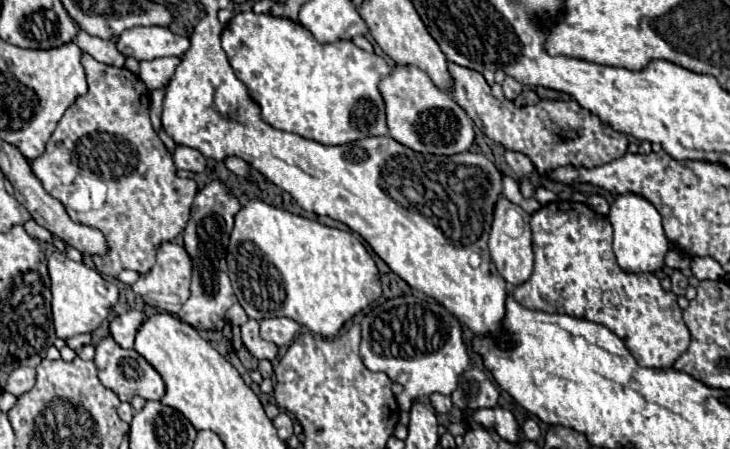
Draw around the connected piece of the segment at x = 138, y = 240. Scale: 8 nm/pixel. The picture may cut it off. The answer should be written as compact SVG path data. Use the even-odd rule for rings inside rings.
M87 53L81 55L81 63L89 89L65 111L43 155L31 161L31 171L41 181L43 189L65 205L71 219L103 231L111 251L103 257L93 255L99 273L107 277L117 277L123 269L147 273L155 263L157 247L165 241L173 241L187 225L197 185L193 179L179 179L175 175L177 169L171 153L149 121L149 89L145 83L131 71L99 63Z

